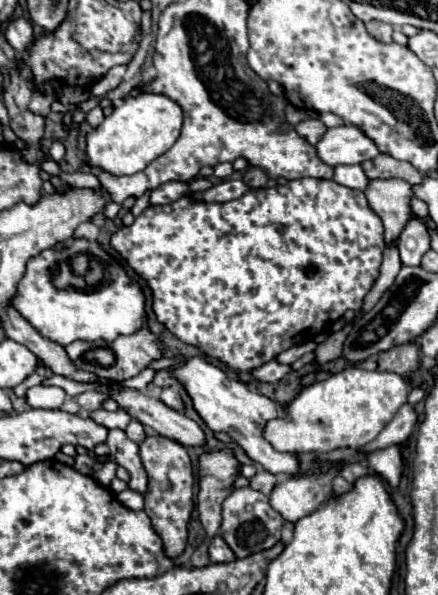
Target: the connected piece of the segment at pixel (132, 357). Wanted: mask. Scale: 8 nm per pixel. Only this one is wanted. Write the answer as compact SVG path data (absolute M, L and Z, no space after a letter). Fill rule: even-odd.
M141 328L137 334L131 334L131 336L119 336L115 342L107 344L107 342L73 342L65 348L65 352L69 354L69 360L73 362L75 368L79 370L85 370L85 372L91 372L95 374L97 378L105 378L105 380L115 380L115 382L121 382L121 380L127 380L127 378L133 378L137 376L141 370L145 370L153 360L159 360L163 358L163 352L165 352L165 344L161 340L161 336L153 334L149 328ZM93 348L109 348L113 354L115 354L115 364L109 366L109 368L103 368L99 364L93 364L93 362L85 362L83 360L83 354L93 350Z

